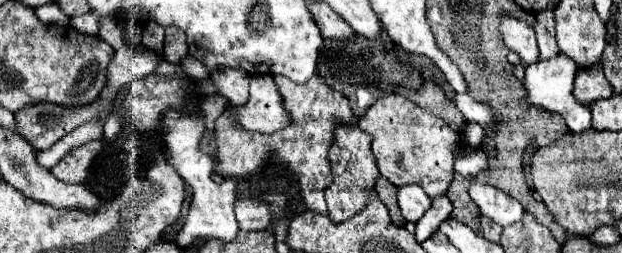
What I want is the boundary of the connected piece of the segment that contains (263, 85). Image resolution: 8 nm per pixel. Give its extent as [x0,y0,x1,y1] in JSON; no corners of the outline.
[233,75,289,133]

